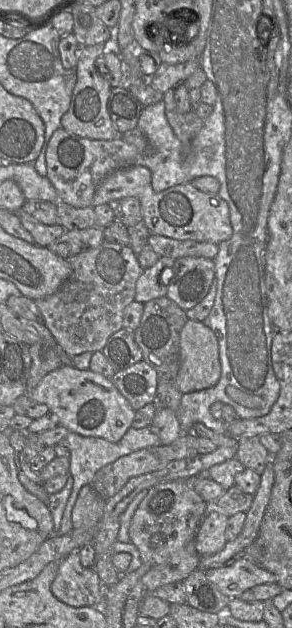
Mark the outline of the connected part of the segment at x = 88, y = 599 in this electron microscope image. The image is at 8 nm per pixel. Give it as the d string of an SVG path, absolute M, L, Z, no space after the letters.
M78 552L61 560L51 591L61 602L77 608L101 607L105 600L105 589L97 573L81 564Z

